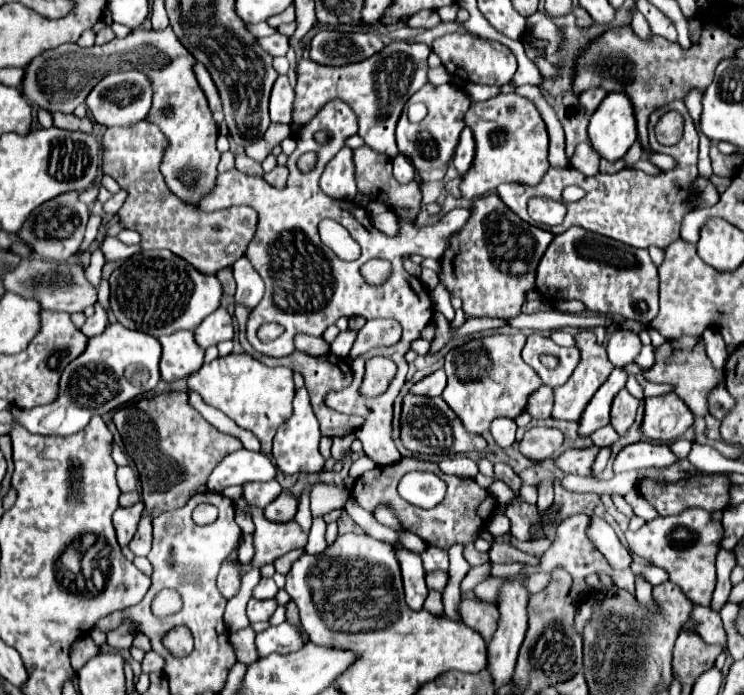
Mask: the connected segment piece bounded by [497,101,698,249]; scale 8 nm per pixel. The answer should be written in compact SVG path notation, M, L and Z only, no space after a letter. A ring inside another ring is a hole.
M672 101L670 105L659 109L649 116L648 121L649 145L658 151L658 153L668 153L678 161L678 167L660 175L646 175L644 171L638 169L626 169L626 171L618 171L614 175L604 175L598 173L594 177L586 177L580 171L568 167L568 169L550 169L550 173L543 177L542 181L536 187L528 187L520 185L520 183L504 183L497 187L497 193L502 201L518 215L523 221L539 227L531 217L528 217L528 201L532 197L550 197L554 201L563 202L562 192L566 185L578 185L586 191L586 195L566 206L567 212L562 224L549 227L554 235L558 235L567 231L569 228L584 227L592 233L600 233L604 237L622 241L626 245L632 247L650 247L656 245L660 249L664 249L666 245L670 245L670 241L674 241L680 233L680 221L684 217L684 213L688 213L690 209L684 205L684 197L690 189L690 183L698 177L696 171L696 163L698 163L698 131L694 127L692 117L688 115L688 109L684 105L684 101ZM676 109L678 113L682 113L684 117L684 137L672 145L672 147L664 147L656 141L654 137L654 123L659 116L665 112Z

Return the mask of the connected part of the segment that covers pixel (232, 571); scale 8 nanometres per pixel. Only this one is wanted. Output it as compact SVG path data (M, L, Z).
M234 549L222 563L222 569L218 573L218 589L222 595L232 599L240 591L240 579L242 579L242 563L238 559L238 549Z

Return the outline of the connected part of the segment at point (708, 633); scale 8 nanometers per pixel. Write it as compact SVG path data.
M696 605L692 609L692 615L688 619L688 623L694 627L694 631L706 641L706 643L718 643L718 645L726 645L726 633L720 621L720 615L714 613L708 607L700 607Z

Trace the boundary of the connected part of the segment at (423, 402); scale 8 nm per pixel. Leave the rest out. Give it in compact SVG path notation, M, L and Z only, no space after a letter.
M406 395L402 403L400 439L408 451L430 453L430 455L484 451L488 445L482 435L464 429L462 421L458 421L454 411L442 401L442 397L414 397L414 395Z

